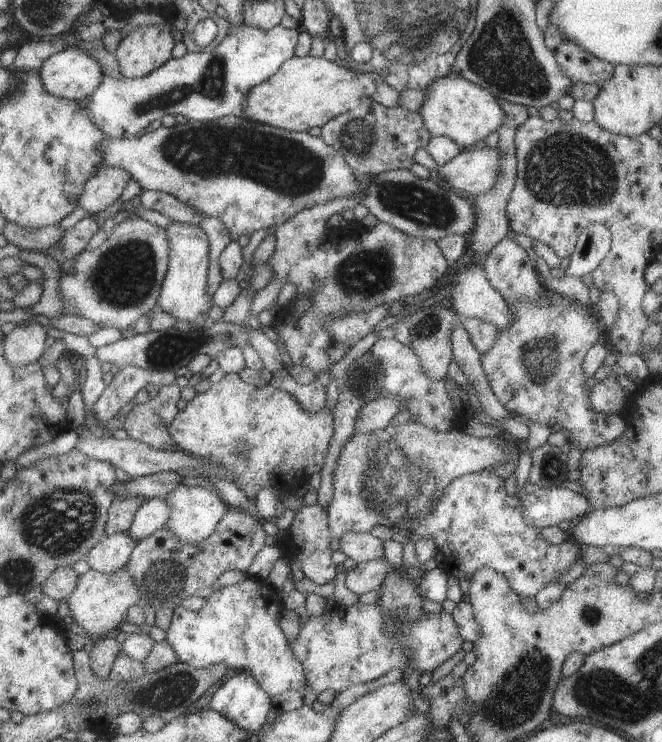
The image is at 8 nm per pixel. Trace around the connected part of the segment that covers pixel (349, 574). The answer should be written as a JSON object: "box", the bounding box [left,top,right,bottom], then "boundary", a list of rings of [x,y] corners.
{"box":[344,556,393,597],"boundary":[[[382,556],[378,559],[356,563],[352,569],[346,571],[344,584],[359,597],[364,592],[377,589],[389,571],[393,571],[393,566]]]}

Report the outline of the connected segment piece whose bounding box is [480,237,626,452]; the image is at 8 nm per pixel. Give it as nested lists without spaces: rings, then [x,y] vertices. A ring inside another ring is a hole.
[[[502,238],[497,244],[494,244],[494,247],[488,252],[482,267],[484,268],[484,275],[487,277],[489,284],[504,298],[507,308],[512,312],[512,319],[509,321],[506,327],[498,329],[497,336],[495,337],[493,346],[486,350],[484,353],[480,354],[480,363],[487,377],[491,392],[495,395],[495,398],[503,405],[503,408],[506,408],[508,412],[515,412],[515,414],[520,414],[525,416],[527,420],[531,422],[538,422],[539,424],[547,424],[549,428],[555,432],[563,430],[565,436],[567,436],[567,443],[565,446],[569,450],[569,443],[573,443],[572,446],[575,449],[579,449],[581,452],[601,447],[610,443],[612,440],[618,439],[619,435],[626,430],[626,421],[618,415],[605,415],[603,413],[596,413],[592,408],[589,408],[589,401],[587,400],[587,391],[583,388],[583,382],[585,382],[585,376],[581,372],[581,360],[585,356],[585,352],[593,346],[593,342],[597,340],[597,324],[595,320],[591,320],[589,312],[587,312],[587,307],[581,308],[581,303],[575,301],[571,302],[566,296],[560,295],[559,293],[554,293],[553,291],[547,290],[541,286],[540,276],[538,275],[534,264],[533,256],[527,254],[525,250],[519,246],[517,243],[511,239]]]

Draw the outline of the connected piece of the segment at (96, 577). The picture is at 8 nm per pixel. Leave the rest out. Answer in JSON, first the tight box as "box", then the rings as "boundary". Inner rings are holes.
{"box":[67,566,141,639],"boundary":[[[123,566],[108,573],[88,569],[77,577],[75,588],[67,599],[71,618],[81,626],[85,635],[96,639],[105,636],[109,630],[118,628],[124,622],[126,612],[139,604],[141,597],[134,583],[134,577]]]}

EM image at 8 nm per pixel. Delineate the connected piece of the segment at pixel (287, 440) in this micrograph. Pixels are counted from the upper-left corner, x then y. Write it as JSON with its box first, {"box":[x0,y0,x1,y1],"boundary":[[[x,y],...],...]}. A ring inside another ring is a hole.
{"box":[168,373,334,501],"boundary":[[[225,373],[218,382],[211,383],[205,392],[196,393],[183,404],[170,422],[168,431],[179,449],[212,465],[219,463],[225,467],[234,476],[236,488],[253,501],[260,488],[275,486],[278,491],[291,493],[307,484],[311,474],[318,472],[325,462],[334,434],[332,413],[325,411],[304,412],[293,397],[269,383],[263,386],[249,385],[239,379],[237,373]]]}

